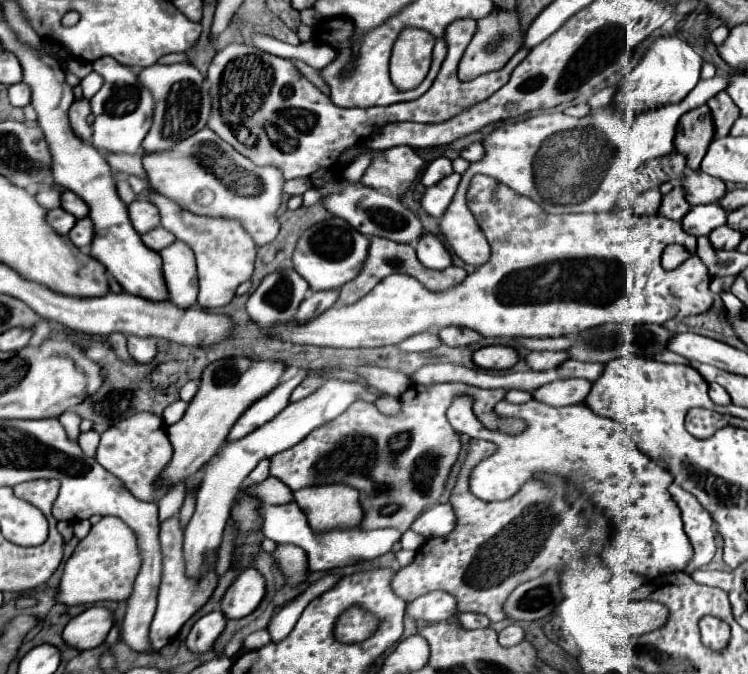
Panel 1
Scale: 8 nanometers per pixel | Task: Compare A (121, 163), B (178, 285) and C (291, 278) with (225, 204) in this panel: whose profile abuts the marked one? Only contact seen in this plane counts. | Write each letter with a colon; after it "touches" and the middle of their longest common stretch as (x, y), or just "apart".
A: touches (144, 167)
B: apart
C: apart

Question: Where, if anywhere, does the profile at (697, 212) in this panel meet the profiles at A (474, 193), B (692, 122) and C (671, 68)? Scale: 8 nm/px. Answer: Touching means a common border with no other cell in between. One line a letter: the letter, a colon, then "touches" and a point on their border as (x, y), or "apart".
A: touches (686, 231)
B: apart
C: apart

